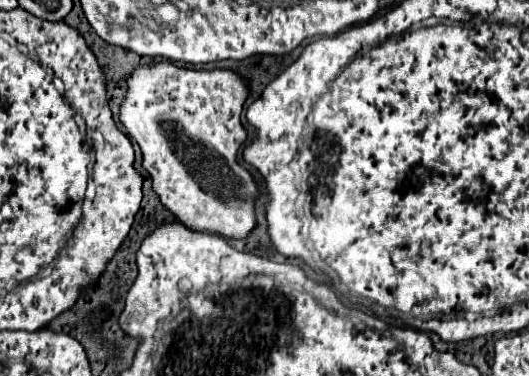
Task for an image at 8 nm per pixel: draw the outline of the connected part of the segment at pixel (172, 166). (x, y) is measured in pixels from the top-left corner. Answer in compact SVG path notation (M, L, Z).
M169 61L151 67L137 67L127 79L129 91L121 105L121 123L143 153L143 167L151 175L153 191L177 219L193 231L217 231L227 237L243 239L255 227L257 187L247 169L237 163L237 153L247 131L239 121L241 107L247 99L245 81L227 69L195 71L175 67Z

